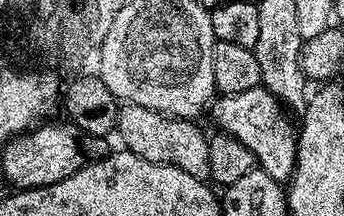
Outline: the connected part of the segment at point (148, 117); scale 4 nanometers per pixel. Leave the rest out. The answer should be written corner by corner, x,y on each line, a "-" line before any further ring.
125,104
118,109
115,134
116,137
121,137
120,145
135,156
143,156
143,160
151,160
155,164
183,168
183,172
191,172
191,176
205,180
209,178
209,138
197,125
196,121
187,118
170,118
151,108

